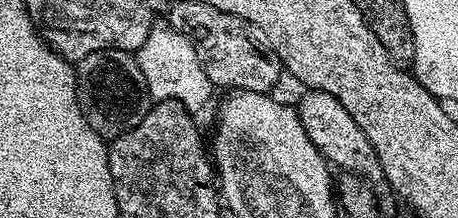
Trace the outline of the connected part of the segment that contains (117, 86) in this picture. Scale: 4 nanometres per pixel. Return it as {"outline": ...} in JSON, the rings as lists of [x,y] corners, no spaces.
{"outline":[[[101,49],[92,51],[92,55],[84,55],[76,63],[76,91],[78,105],[82,108],[84,119],[104,139],[113,139],[136,127],[140,119],[150,110],[152,98],[144,71],[140,71],[137,56],[128,49]]]}

